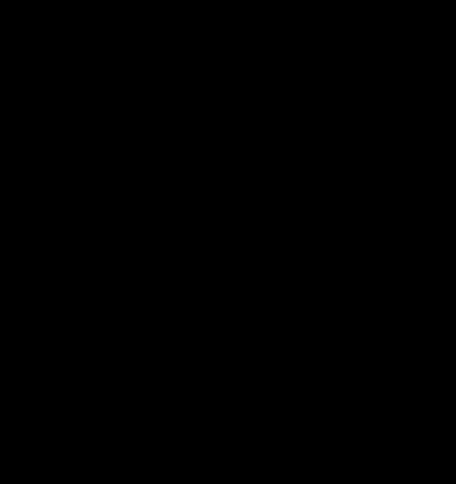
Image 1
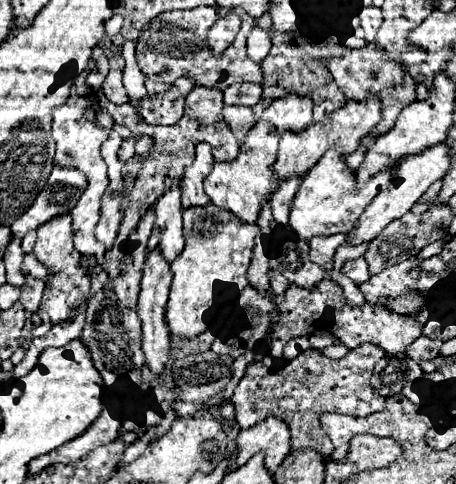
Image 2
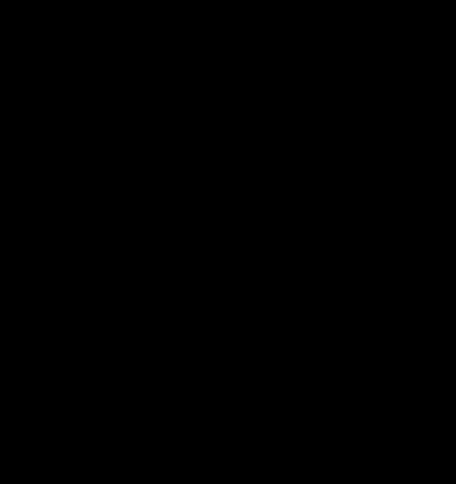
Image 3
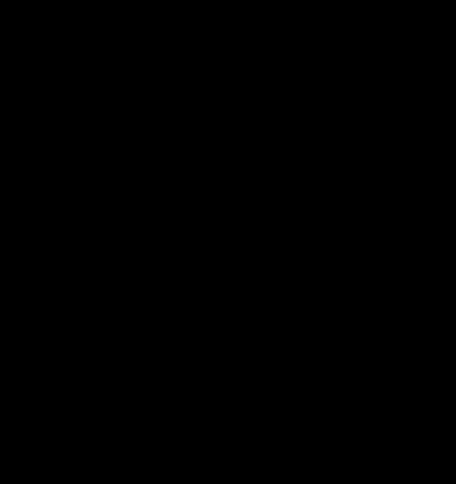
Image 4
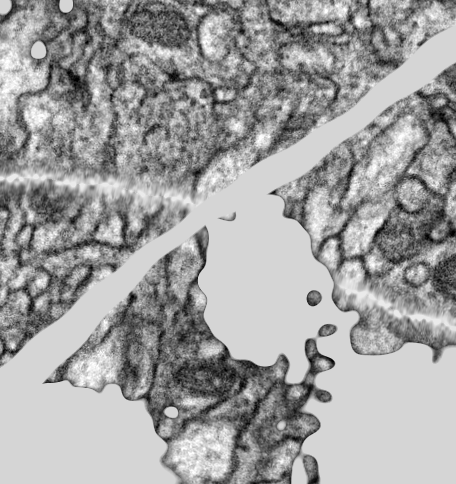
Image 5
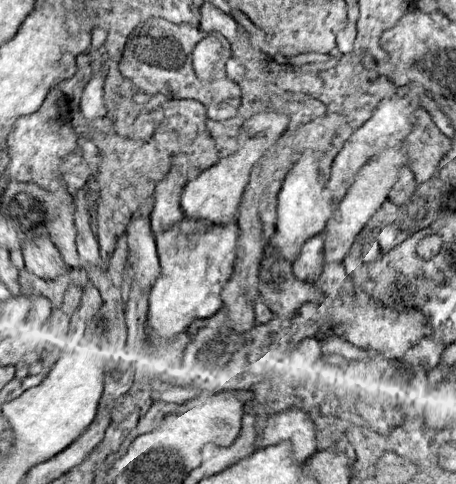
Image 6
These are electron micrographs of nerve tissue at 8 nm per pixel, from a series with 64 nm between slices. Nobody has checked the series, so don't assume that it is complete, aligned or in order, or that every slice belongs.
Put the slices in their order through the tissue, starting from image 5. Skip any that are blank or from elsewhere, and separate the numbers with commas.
5, 6, 2

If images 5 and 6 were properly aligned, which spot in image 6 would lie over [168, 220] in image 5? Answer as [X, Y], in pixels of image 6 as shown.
[135, 238]

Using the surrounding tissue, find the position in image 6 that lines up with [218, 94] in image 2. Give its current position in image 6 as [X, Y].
[199, 107]

